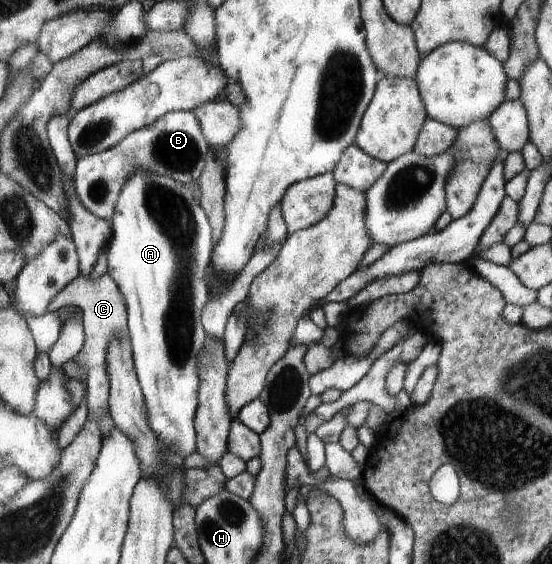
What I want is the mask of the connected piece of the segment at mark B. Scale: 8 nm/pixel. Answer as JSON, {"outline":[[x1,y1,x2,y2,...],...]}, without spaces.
{"outline":[[192,111,167,112,146,128,131,132,116,146,92,156,77,158,74,170,76,194,84,208,96,218,110,221,126,180,136,170,148,170,152,174,172,178,184,186,196,183,206,164,209,146]]}

